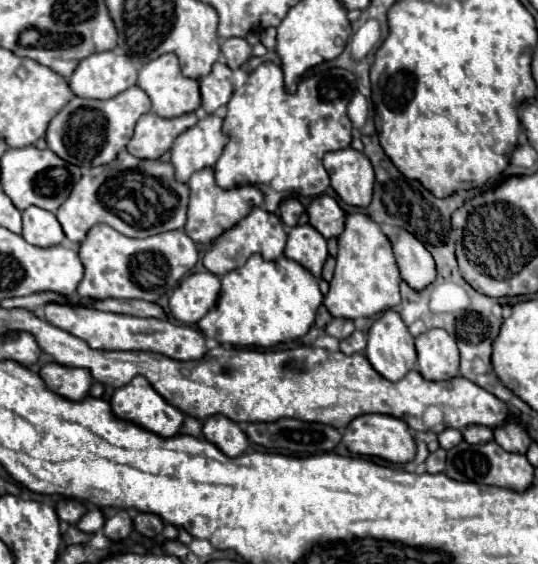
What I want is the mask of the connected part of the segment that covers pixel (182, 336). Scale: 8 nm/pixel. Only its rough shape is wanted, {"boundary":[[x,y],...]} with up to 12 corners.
{"boundary":[[45,303],[51,325],[93,349],[201,359],[205,335],[173,321]]}

